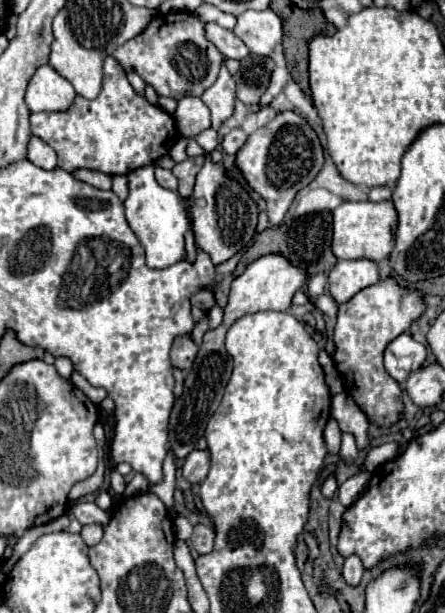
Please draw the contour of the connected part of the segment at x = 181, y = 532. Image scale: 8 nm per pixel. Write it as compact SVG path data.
M175 517L173 525L175 525L175 537L177 539L188 540L191 537L193 527L191 527L191 523L185 517Z

